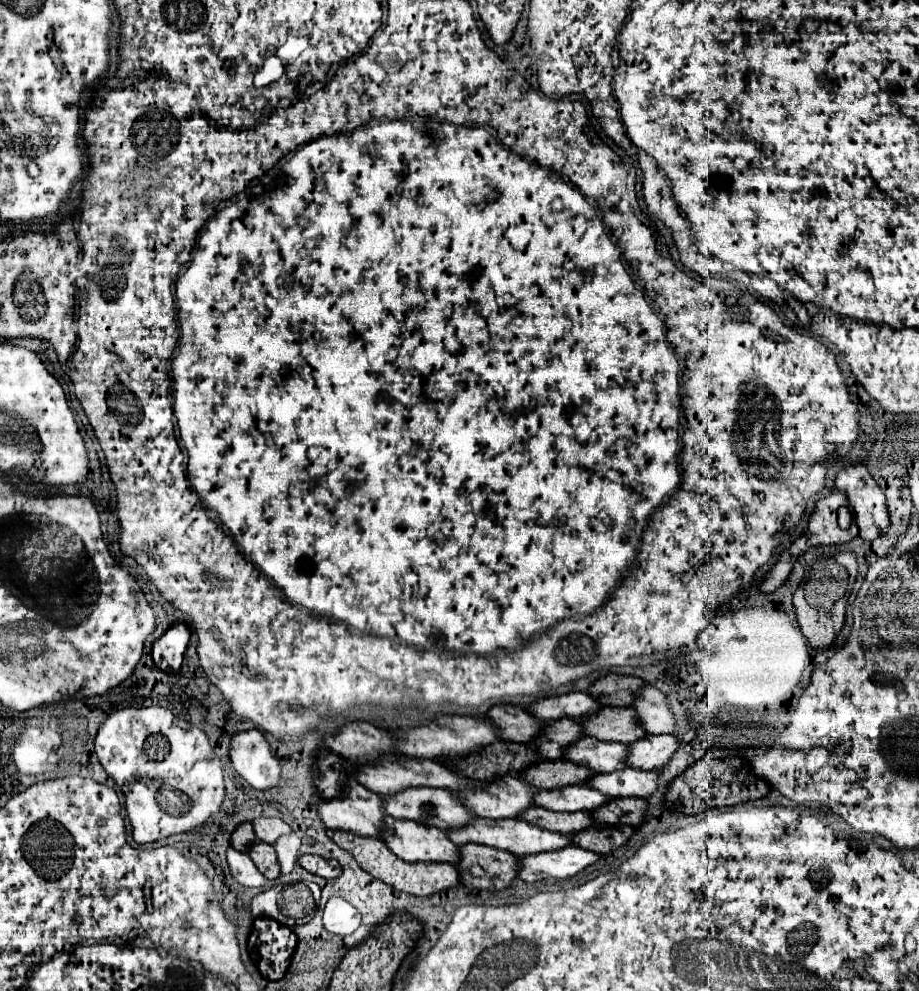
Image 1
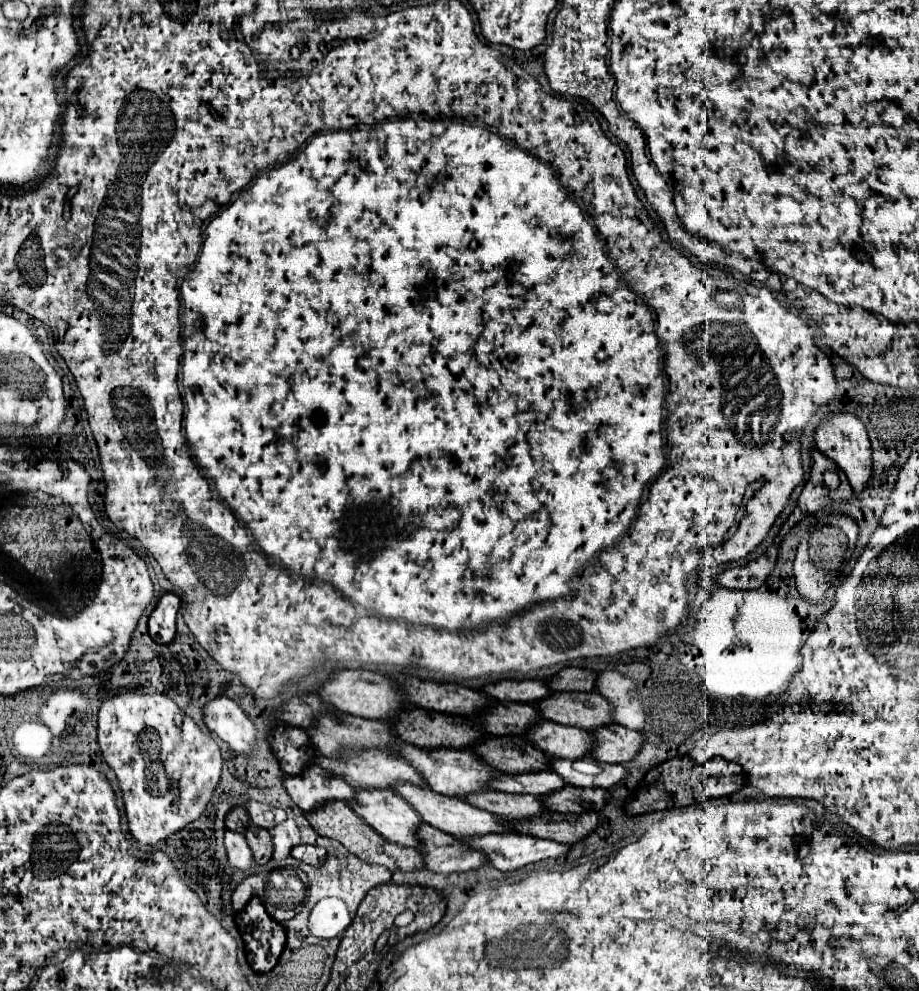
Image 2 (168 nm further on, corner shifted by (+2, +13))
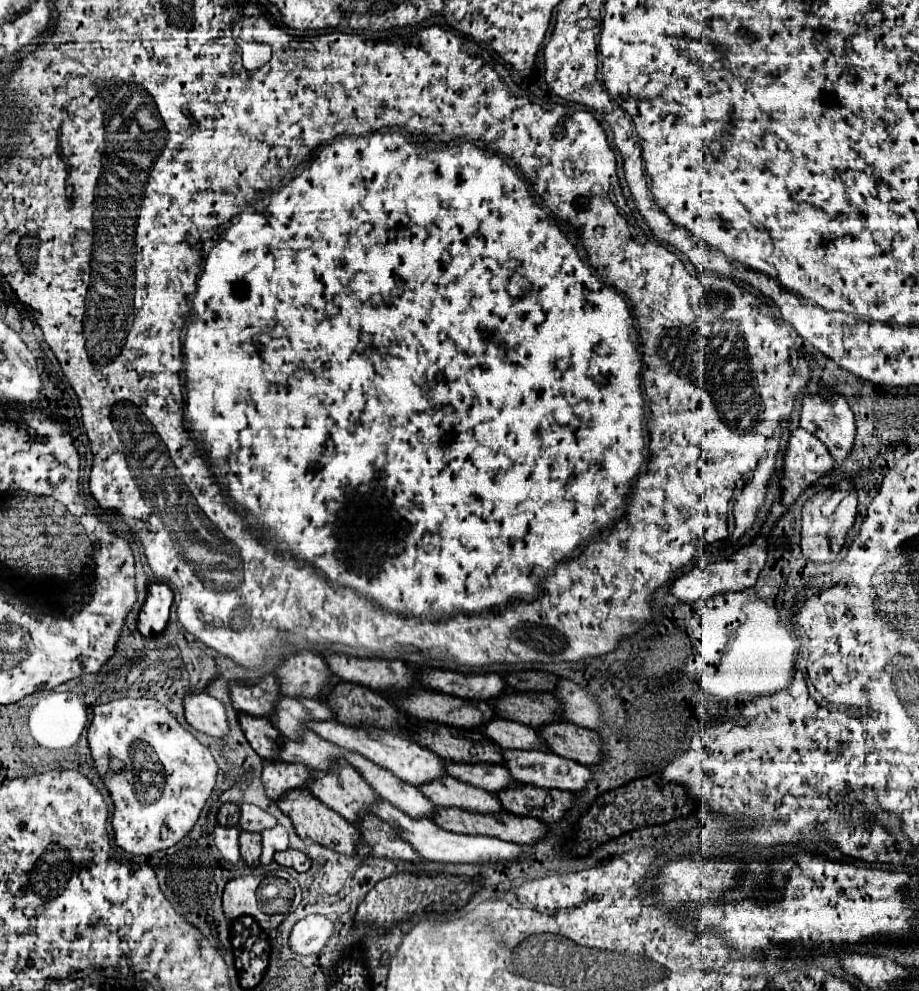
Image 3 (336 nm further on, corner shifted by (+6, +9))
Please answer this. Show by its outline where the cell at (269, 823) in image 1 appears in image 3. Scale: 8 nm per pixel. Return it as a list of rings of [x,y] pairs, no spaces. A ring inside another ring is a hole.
[[[253,804],[241,806],[241,820],[239,820],[241,830],[263,832],[265,828],[273,828],[275,824],[277,824],[277,820],[271,814],[263,812],[259,806],[253,806]]]

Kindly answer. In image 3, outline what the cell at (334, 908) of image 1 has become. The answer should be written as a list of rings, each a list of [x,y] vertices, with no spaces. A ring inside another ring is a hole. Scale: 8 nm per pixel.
[[[307,916],[299,920],[289,934],[289,948],[295,954],[317,954],[333,934],[333,922],[325,916]]]

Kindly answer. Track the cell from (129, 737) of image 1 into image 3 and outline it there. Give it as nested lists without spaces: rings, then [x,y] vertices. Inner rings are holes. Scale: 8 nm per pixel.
[[[119,698],[93,708],[89,748],[115,804],[115,844],[125,852],[155,854],[175,846],[195,826],[217,776],[217,762],[199,734],[186,720],[179,724],[157,700]]]

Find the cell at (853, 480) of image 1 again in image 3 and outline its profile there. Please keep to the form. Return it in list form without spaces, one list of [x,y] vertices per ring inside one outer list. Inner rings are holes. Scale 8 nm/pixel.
[[[833,390],[805,396],[801,408],[801,428],[815,434],[835,460],[843,460],[855,440],[855,420],[845,398]]]

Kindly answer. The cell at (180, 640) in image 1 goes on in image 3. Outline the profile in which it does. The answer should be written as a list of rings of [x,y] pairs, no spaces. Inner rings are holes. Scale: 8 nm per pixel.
[[[149,582],[147,598],[137,618],[137,628],[143,636],[157,636],[165,630],[169,620],[169,608],[173,604],[173,592],[167,584]]]

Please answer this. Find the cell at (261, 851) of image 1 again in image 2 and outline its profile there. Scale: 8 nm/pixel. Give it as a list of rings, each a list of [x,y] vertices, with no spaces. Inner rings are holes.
[[[251,824],[245,832],[245,838],[247,838],[247,844],[253,852],[255,862],[257,864],[267,864],[271,860],[271,854],[273,854],[273,842],[271,842],[269,830]]]

